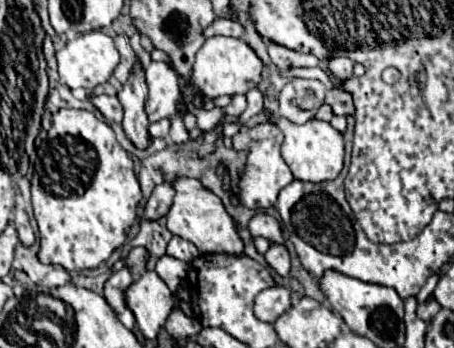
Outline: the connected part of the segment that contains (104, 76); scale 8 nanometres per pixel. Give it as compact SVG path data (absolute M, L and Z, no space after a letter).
M92 30L86 34L74 34L70 36L70 40L66 42L66 46L62 50L56 52L56 60L58 60L58 74L60 74L60 82L74 88L84 88L84 90L92 90L98 84L108 82L108 78L112 76L114 68L120 62L120 54L114 46L114 40L100 32L100 30Z

